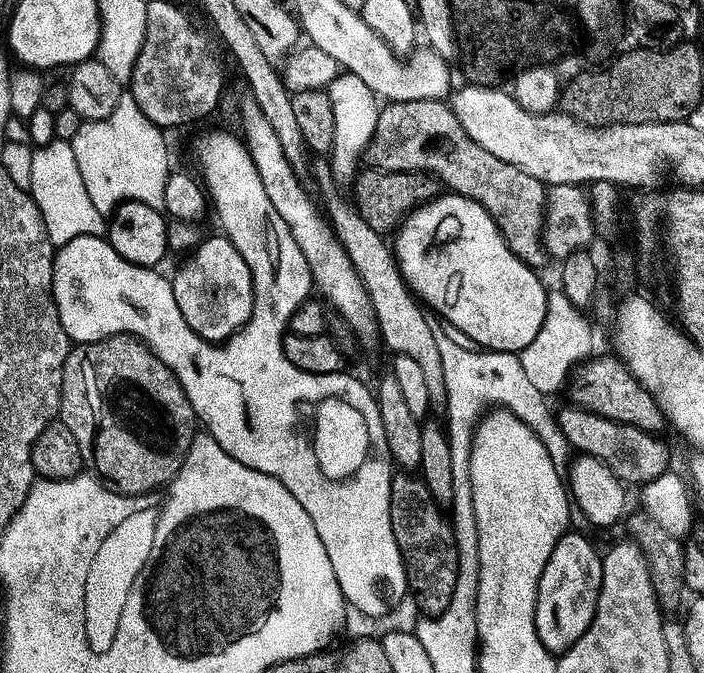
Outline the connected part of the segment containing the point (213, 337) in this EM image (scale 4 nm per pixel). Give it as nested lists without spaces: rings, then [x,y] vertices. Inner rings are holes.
[[[217,234],[213,240],[205,239],[200,247],[195,249],[187,257],[188,260],[180,268],[180,273],[172,280],[174,298],[178,302],[178,310],[182,310],[182,318],[203,340],[217,346],[223,345],[232,339],[236,333],[248,325],[248,319],[252,317],[252,307],[254,302],[254,282],[252,281],[252,271],[250,266],[242,258],[242,254],[223,235]]]

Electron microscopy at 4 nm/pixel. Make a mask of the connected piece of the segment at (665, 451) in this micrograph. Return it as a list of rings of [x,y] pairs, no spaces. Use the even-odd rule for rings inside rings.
[[[567,406],[562,412],[559,411],[558,419],[563,434],[569,440],[573,449],[587,456],[593,456],[603,462],[604,465],[626,486],[636,485],[637,488],[669,473],[670,466],[670,450],[655,435],[649,432],[638,430],[637,427],[626,426],[622,423],[610,422],[600,415],[594,415],[582,408],[575,406]]]

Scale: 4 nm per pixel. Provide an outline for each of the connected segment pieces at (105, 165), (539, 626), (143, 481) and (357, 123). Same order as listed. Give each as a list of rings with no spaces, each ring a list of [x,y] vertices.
[[[126,92],[119,100],[118,109],[110,118],[102,122],[85,121],[76,139],[70,143],[73,146],[78,166],[88,195],[98,212],[105,216],[111,215],[121,204],[138,203],[148,205],[151,209],[164,211],[166,194],[170,190],[170,156],[164,138],[165,133],[144,116],[136,100],[130,92]]]
[[[576,530],[563,536],[542,574],[536,603],[536,629],[538,638],[553,654],[563,654],[571,650],[595,620],[599,594],[603,584],[603,564],[601,553]]]
[[[111,336],[93,344],[76,344],[73,347],[64,367],[64,385],[62,386],[62,402],[60,403],[59,419],[64,422],[71,432],[76,433],[78,446],[82,450],[82,458],[84,459],[85,465],[105,485],[111,486],[115,491],[125,496],[156,494],[165,486],[171,484],[172,479],[182,470],[182,466],[186,462],[186,458],[190,454],[190,450],[194,446],[198,435],[196,411],[194,410],[194,406],[190,406],[190,398],[186,398],[186,390],[182,390],[178,378],[148,349],[148,345],[142,340],[137,340],[134,336]]]
[[[342,74],[337,78],[332,87],[327,89],[330,102],[334,102],[334,146],[330,153],[330,163],[337,184],[340,186],[351,185],[361,171],[360,156],[367,153],[374,138],[374,130],[378,130],[378,118],[382,111],[381,101],[375,92],[362,82],[362,78],[351,74]]]

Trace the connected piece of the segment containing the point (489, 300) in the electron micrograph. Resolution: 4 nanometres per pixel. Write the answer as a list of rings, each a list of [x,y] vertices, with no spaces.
[[[441,194],[435,200],[431,200],[428,204],[421,204],[403,224],[400,225],[395,233],[394,253],[399,261],[401,274],[404,276],[404,283],[408,285],[413,293],[427,307],[432,307],[440,320],[447,322],[449,325],[456,327],[472,339],[481,349],[490,352],[513,352],[522,353],[526,350],[526,346],[530,346],[530,342],[534,342],[538,338],[538,334],[542,330],[542,324],[546,322],[546,312],[548,310],[548,294],[549,289],[544,288],[544,284],[540,281],[541,273],[537,269],[532,268],[528,264],[523,264],[516,255],[510,250],[510,246],[504,241],[504,235],[498,230],[498,226],[494,222],[494,218],[490,218],[490,214],[482,206],[478,206],[478,202],[468,200],[465,196],[455,194]]]

